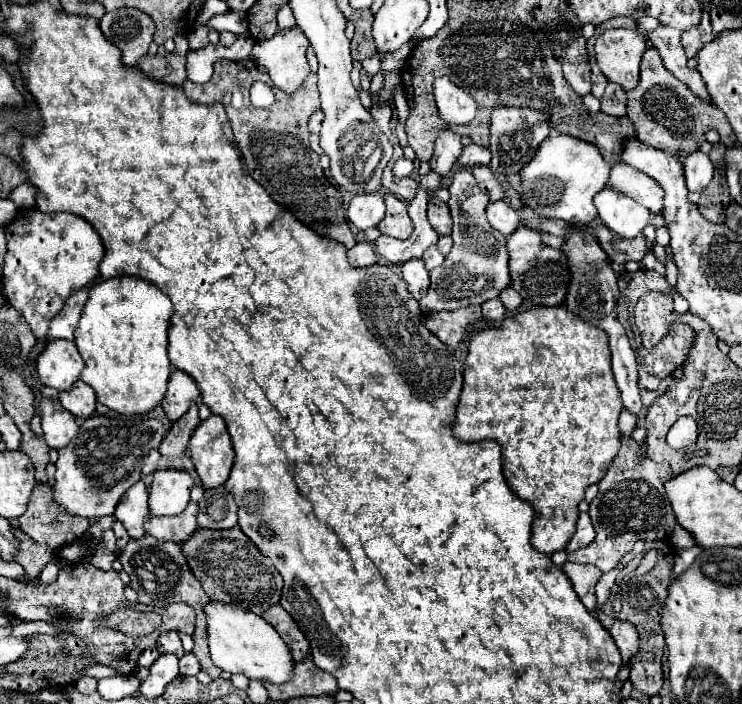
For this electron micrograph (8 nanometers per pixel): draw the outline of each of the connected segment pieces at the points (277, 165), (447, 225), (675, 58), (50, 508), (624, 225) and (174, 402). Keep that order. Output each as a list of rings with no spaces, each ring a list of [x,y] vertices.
[[[216,60],[214,62],[214,76],[206,84],[194,84],[190,80],[184,82],[184,92],[192,102],[198,104],[214,104],[222,102],[226,108],[226,114],[230,118],[230,124],[234,126],[234,140],[244,156],[244,162],[248,166],[250,176],[266,188],[266,192],[282,204],[288,212],[292,212],[300,222],[310,226],[322,236],[334,238],[342,242],[346,248],[352,248],[356,244],[354,234],[348,228],[342,204],[342,194],[336,186],[328,182],[324,176],[324,170],[318,166],[318,154],[312,152],[308,144],[308,118],[310,114],[320,108],[318,100],[318,86],[316,86],[316,74],[312,72],[302,88],[290,96],[286,96],[282,90],[274,88],[276,102],[266,108],[254,108],[250,104],[250,86],[256,80],[266,80],[268,76],[264,72],[258,72],[258,66],[252,60]]]
[[[430,198],[428,200],[428,220],[432,224],[432,228],[442,236],[442,234],[450,234],[452,228],[452,220],[450,220],[450,208],[446,202],[438,200],[438,198]]]
[[[660,26],[660,28],[652,30],[646,38],[652,42],[654,48],[658,48],[664,66],[666,66],[678,80],[686,82],[688,88],[690,88],[692,92],[696,92],[702,100],[708,100],[708,102],[710,102],[710,96],[708,96],[708,92],[706,92],[706,86],[704,86],[704,82],[702,82],[698,70],[690,70],[690,68],[686,66],[686,54],[684,54],[680,36],[682,36],[680,30],[670,28],[670,26]]]
[[[36,486],[28,504],[28,510],[18,518],[20,528],[36,542],[42,542],[52,548],[62,548],[64,544],[80,538],[90,522],[82,518],[64,516],[52,502],[50,486]]]
[[[610,186],[594,196],[594,204],[602,224],[622,238],[634,238],[642,234],[648,224],[656,224],[656,214],[652,214],[648,208],[642,208],[630,196],[622,196]]]
[[[176,370],[168,382],[168,392],[164,396],[166,404],[162,404],[166,418],[170,422],[176,422],[180,416],[186,414],[190,404],[198,398],[200,398],[200,390],[194,384],[194,380],[186,372]]]

